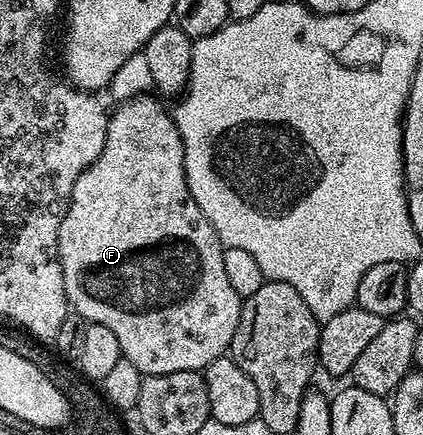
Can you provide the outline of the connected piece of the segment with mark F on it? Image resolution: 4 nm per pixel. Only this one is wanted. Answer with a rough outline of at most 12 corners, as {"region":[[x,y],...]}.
{"region":[[110,113],[59,231],[67,303],[144,376],[243,305],[175,117]]}

